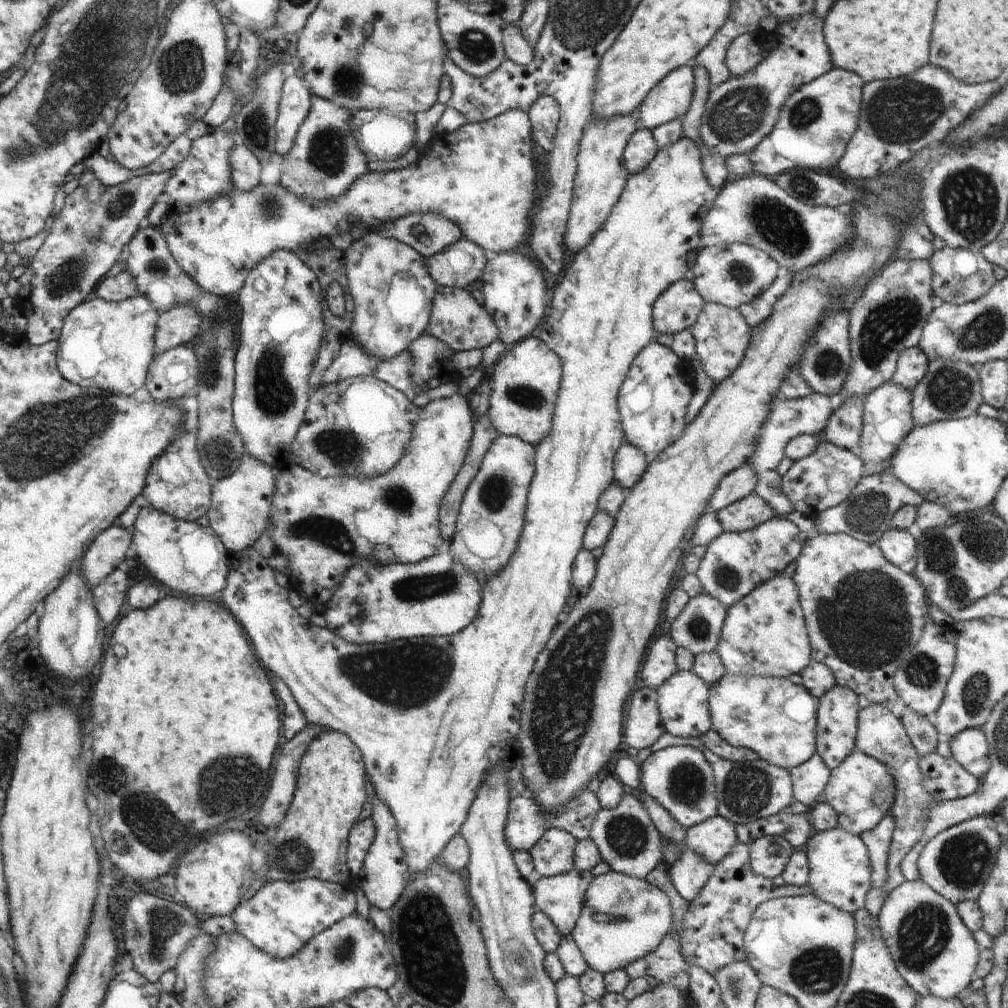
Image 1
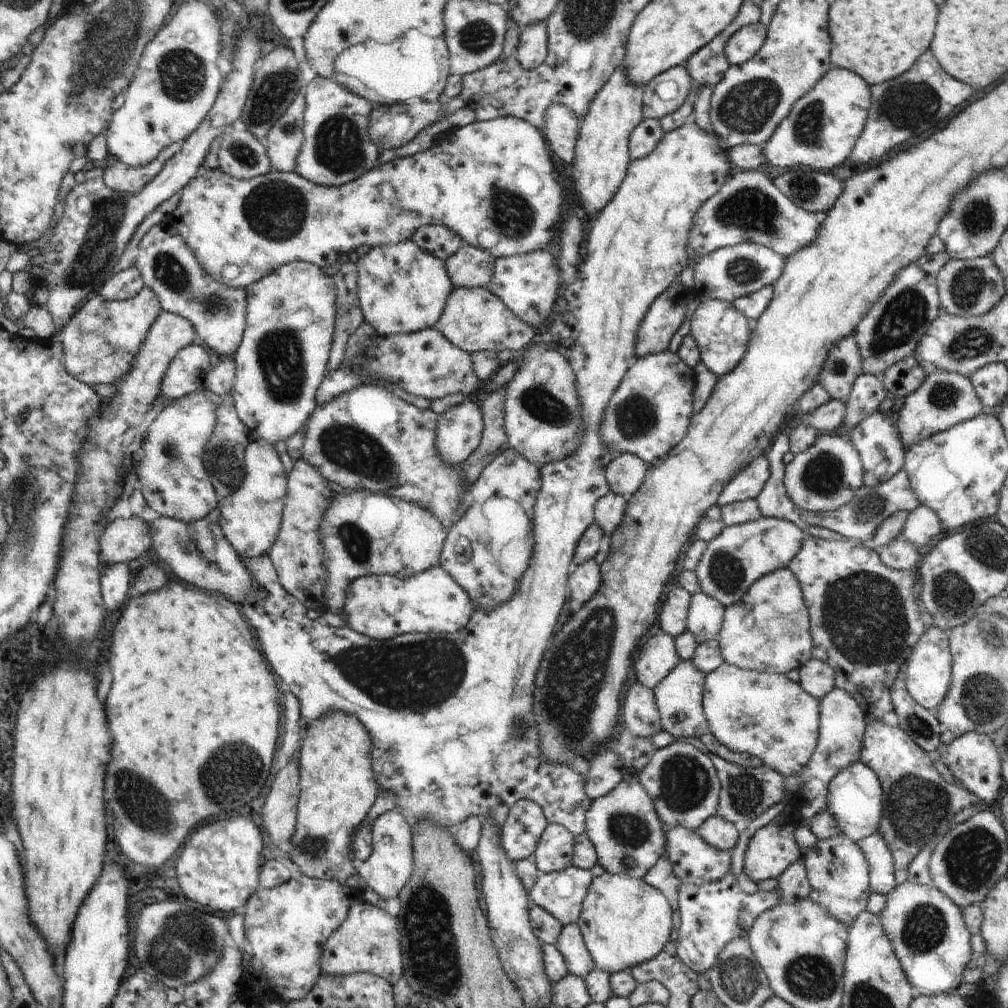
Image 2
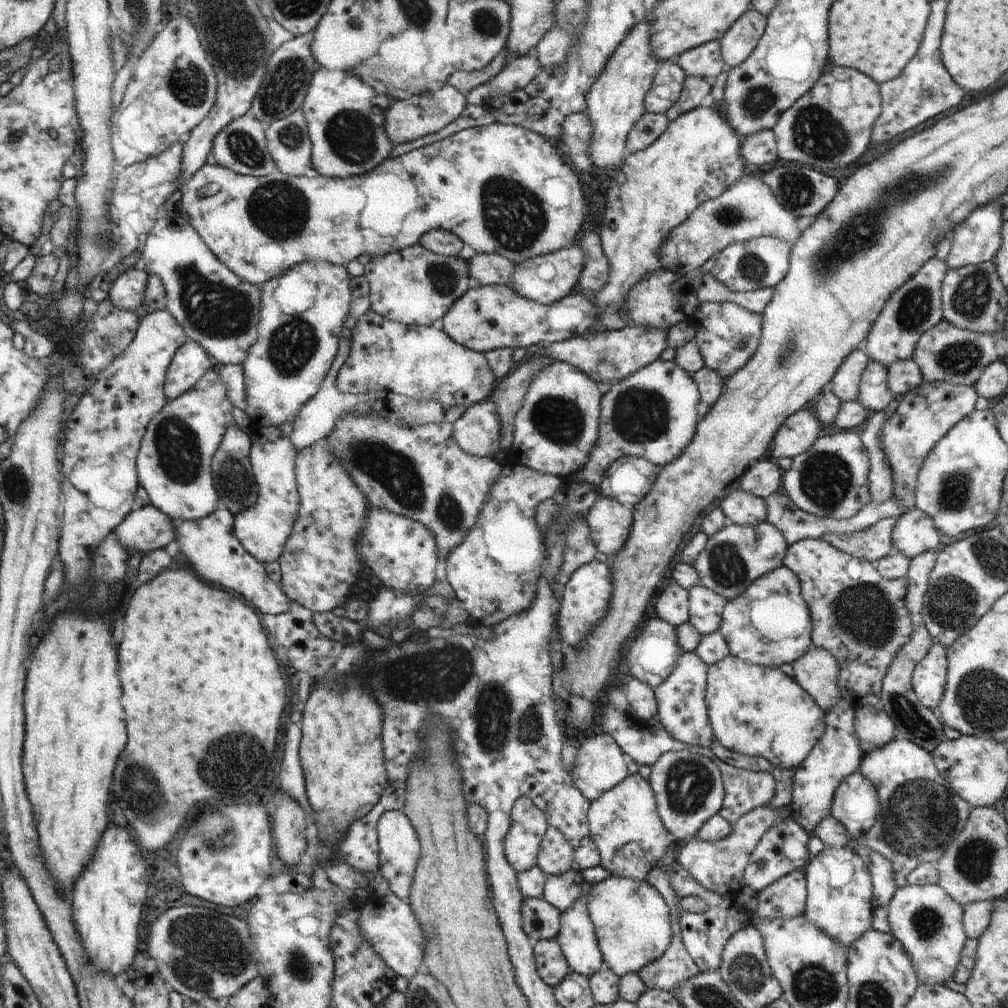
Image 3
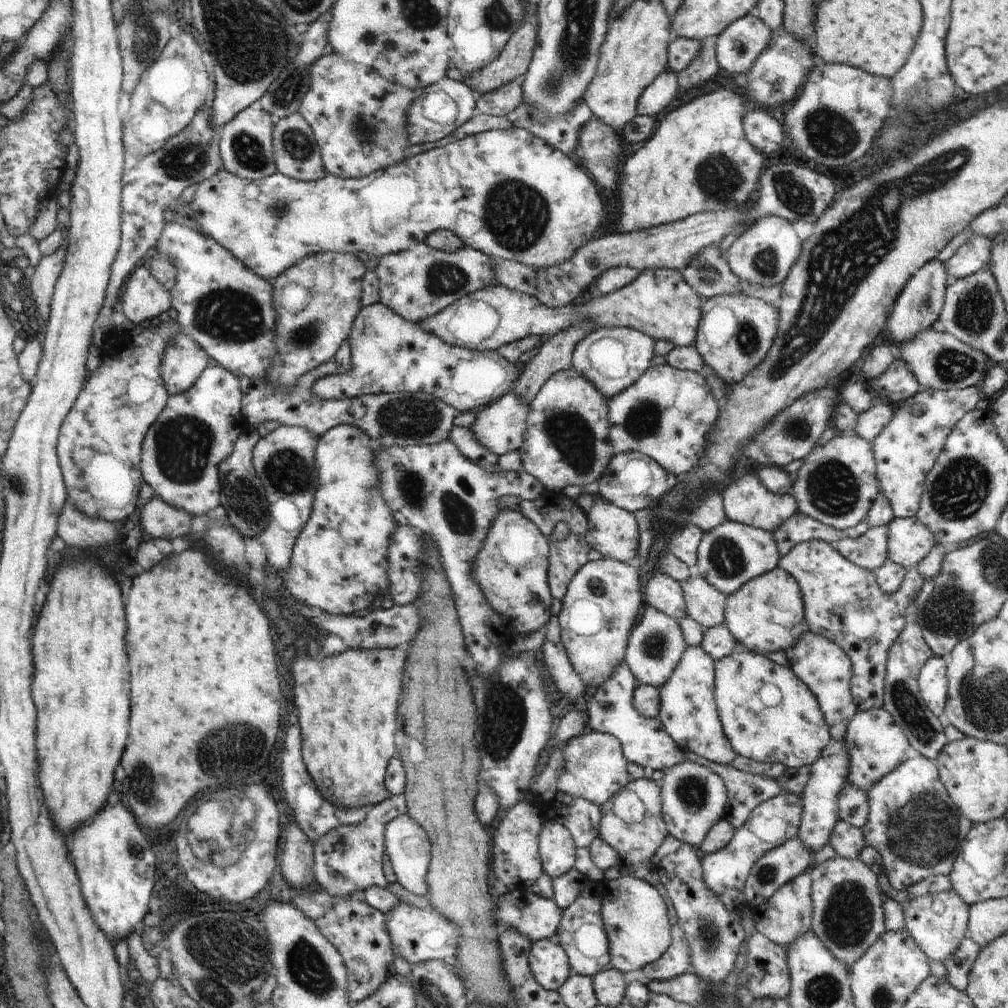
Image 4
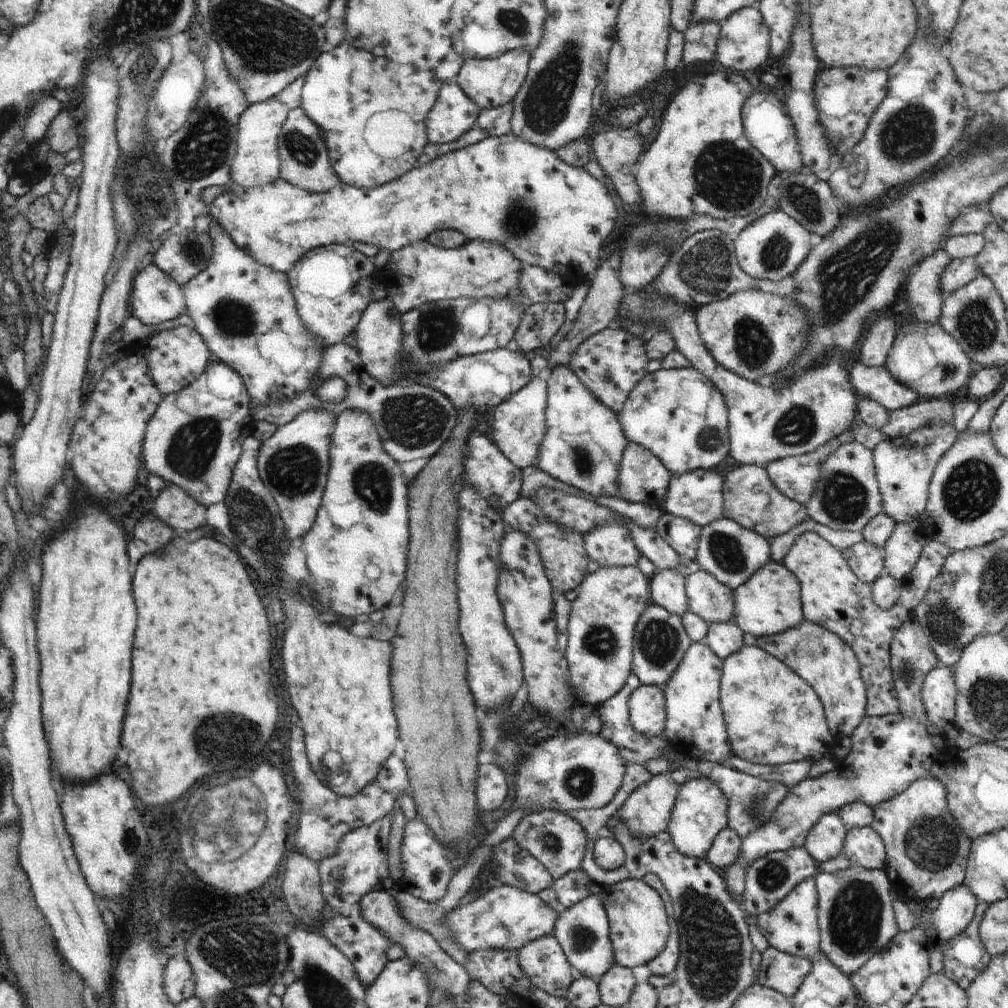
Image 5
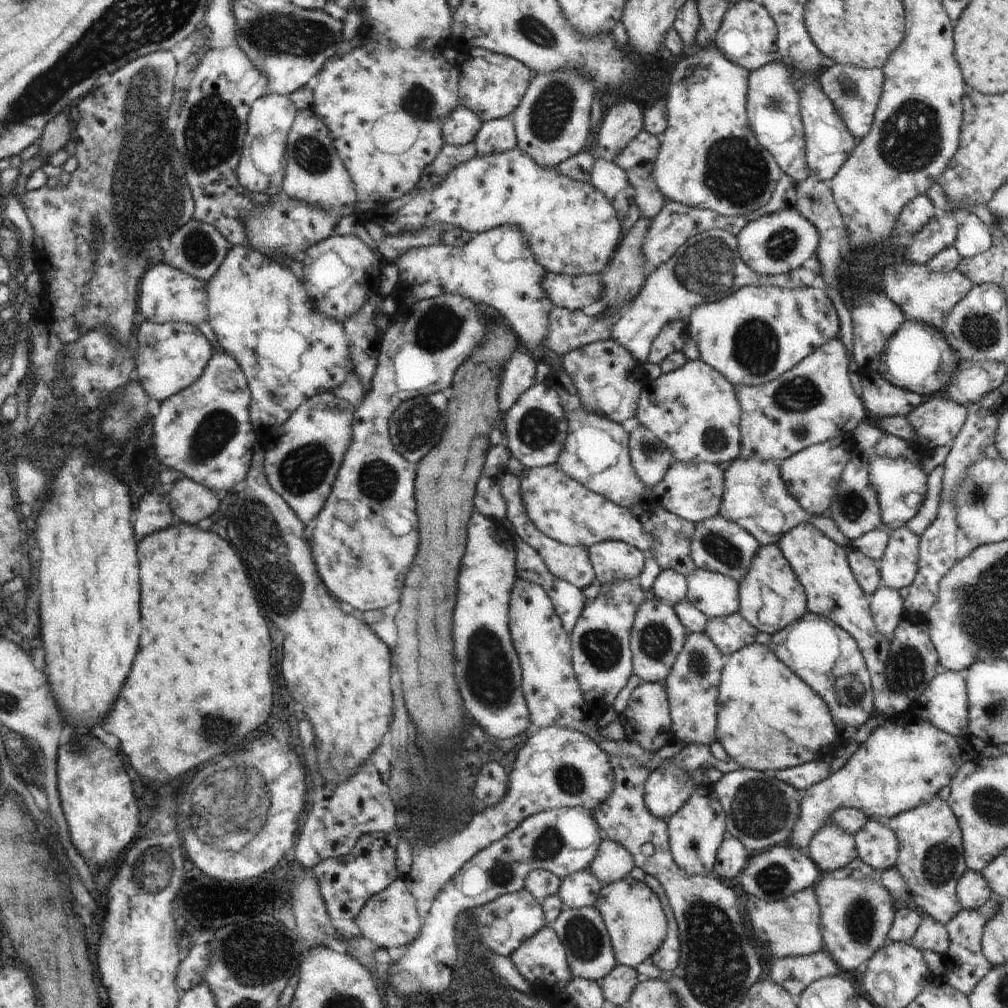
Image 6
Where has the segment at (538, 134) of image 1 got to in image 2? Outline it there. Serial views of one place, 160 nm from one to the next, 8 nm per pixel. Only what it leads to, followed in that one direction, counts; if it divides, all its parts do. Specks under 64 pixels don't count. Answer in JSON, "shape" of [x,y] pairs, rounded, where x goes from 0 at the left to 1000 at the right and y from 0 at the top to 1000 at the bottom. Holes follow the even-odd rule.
{"shape":[[[548,104],[542,108],[539,134],[547,151],[556,159],[567,163],[574,136],[574,117],[562,104]]]}

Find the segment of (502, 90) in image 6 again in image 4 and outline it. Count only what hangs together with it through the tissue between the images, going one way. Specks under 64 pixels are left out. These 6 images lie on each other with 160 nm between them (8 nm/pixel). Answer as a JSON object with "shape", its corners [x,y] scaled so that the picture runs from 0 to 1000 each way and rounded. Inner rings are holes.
{"shape":[[[524,3],[525,12],[519,25],[506,37],[496,56],[473,70],[458,72],[458,81],[468,89],[485,92],[514,77],[524,69],[532,48],[533,16],[531,6]]]}

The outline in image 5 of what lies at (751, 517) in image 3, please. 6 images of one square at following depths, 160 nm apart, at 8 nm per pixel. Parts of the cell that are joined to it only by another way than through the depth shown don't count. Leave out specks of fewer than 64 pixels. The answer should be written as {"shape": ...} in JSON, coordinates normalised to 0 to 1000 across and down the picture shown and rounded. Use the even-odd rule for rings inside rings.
{"shape":[[[736,461],[728,464],[717,475],[717,501],[718,513],[728,516],[742,526],[751,528],[761,537],[766,536],[769,532],[777,531],[789,522],[792,522],[797,516],[803,514],[802,507],[797,500],[780,494],[766,480],[759,463],[752,461]],[[752,498],[752,504],[762,506],[762,516],[750,518],[748,512],[742,512],[742,506],[746,506],[746,500]],[[756,500],[756,502],[754,502]]]}

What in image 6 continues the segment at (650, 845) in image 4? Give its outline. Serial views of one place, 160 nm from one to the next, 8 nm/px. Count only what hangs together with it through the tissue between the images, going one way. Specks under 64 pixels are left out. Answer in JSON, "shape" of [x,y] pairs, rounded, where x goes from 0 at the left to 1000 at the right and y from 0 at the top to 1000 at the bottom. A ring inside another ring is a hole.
{"shape":[[[661,756],[657,762],[644,767],[639,780],[639,798],[647,810],[662,814],[681,798],[690,782],[684,766]]]}

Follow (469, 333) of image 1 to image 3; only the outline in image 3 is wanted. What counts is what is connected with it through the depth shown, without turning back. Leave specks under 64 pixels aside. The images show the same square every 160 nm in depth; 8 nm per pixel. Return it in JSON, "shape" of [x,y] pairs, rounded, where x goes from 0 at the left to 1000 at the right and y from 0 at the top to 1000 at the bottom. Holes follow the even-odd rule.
{"shape":[[[469,283],[439,313],[439,328],[451,340],[481,350],[497,345],[523,345],[574,334],[593,317],[594,306],[581,293],[563,293],[545,303],[519,295],[504,283]],[[484,313],[484,323],[482,323]]]}

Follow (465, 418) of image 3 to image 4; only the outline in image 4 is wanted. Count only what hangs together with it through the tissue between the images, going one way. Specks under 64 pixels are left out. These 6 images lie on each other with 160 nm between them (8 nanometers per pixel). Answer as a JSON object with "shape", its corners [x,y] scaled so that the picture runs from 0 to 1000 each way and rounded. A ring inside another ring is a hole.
{"shape":[[[506,389],[474,406],[472,419],[465,426],[478,442],[500,452],[518,444],[524,410],[525,401]]]}

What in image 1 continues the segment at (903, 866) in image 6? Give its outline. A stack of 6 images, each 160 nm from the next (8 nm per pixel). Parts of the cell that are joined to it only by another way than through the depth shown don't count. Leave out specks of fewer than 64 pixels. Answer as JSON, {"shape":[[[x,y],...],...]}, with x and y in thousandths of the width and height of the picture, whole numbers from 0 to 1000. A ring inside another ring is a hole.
{"shape":[[[866,698],[852,705],[849,727],[849,744],[868,752],[881,763],[887,773],[888,791],[881,806],[888,813],[888,820],[881,837],[880,865],[878,879],[874,882],[863,882],[858,891],[858,902],[869,912],[881,886],[898,874],[894,864],[894,855],[897,850],[911,837],[916,830],[918,817],[922,812],[921,805],[935,793],[922,787],[915,778],[918,770],[912,761],[912,748],[909,746],[895,715],[874,698]]]}

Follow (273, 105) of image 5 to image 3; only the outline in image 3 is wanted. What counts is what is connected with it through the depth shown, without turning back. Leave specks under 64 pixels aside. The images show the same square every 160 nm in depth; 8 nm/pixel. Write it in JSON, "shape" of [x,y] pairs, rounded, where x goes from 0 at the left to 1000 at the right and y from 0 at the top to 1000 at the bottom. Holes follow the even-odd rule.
{"shape":[[[248,111],[241,113],[223,125],[211,139],[209,147],[214,161],[239,174],[261,176],[276,170],[272,158],[268,155],[263,136],[264,126]]]}

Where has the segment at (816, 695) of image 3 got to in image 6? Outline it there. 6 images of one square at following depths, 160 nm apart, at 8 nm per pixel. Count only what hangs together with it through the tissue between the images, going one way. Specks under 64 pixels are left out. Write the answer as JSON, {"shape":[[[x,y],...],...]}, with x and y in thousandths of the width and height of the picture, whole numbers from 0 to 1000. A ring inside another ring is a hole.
{"shape":[[[803,606],[780,624],[764,630],[762,643],[817,694],[830,727],[841,736],[867,710],[862,665],[849,637],[831,619]]]}

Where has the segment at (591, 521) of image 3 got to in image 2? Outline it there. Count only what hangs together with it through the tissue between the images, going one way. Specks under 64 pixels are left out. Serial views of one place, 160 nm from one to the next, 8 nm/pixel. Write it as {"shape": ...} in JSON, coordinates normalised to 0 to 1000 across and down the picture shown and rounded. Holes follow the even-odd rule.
{"shape":[[[605,487],[592,496],[589,503],[591,519],[603,532],[607,532],[620,511],[622,496],[614,490]]]}

